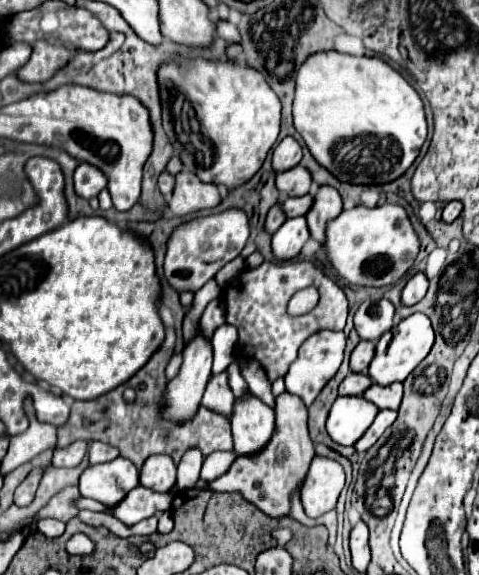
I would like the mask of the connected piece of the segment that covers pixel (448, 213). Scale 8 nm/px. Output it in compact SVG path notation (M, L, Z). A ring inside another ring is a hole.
M450 201L450 203L446 203L446 207L442 211L442 221L452 223L460 213L462 213L462 203L460 201Z

